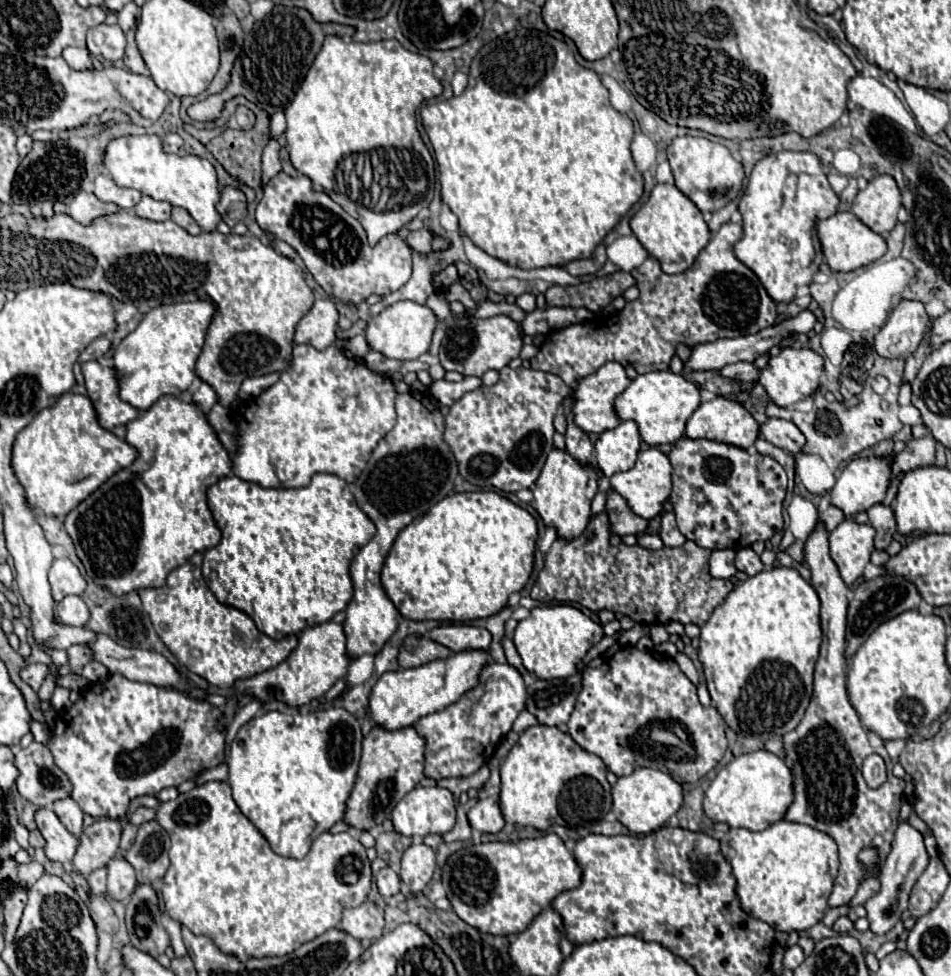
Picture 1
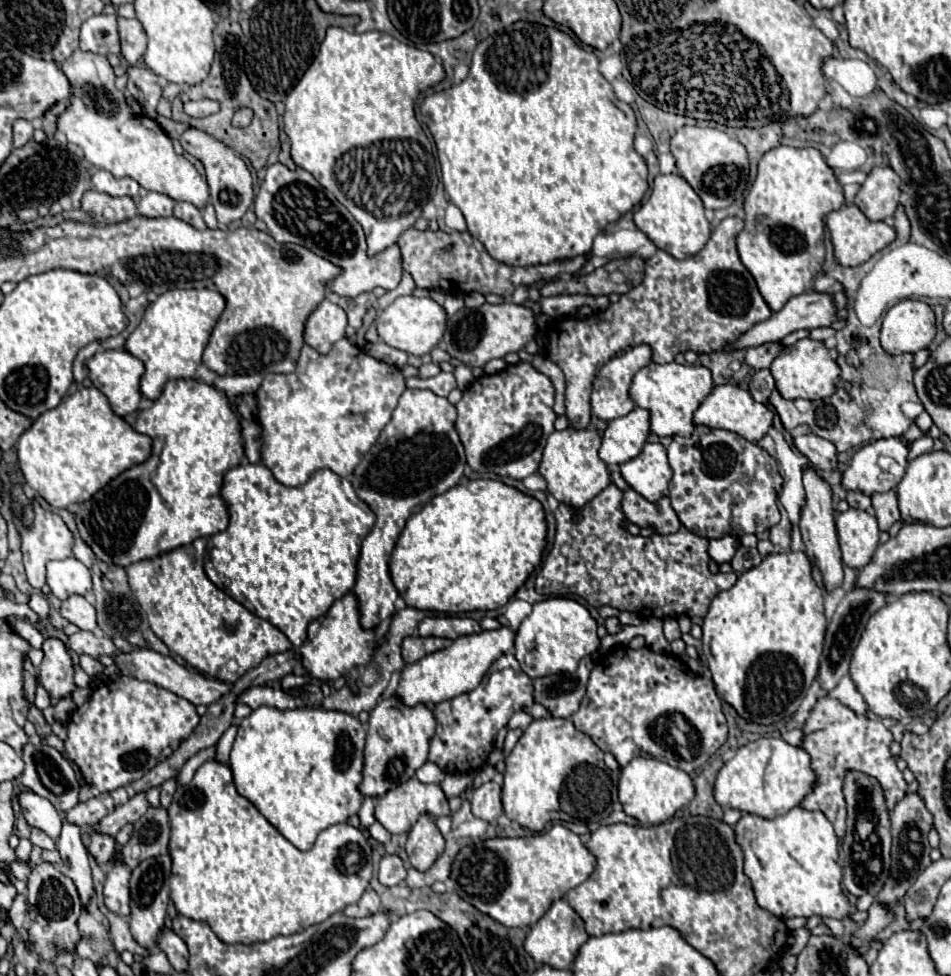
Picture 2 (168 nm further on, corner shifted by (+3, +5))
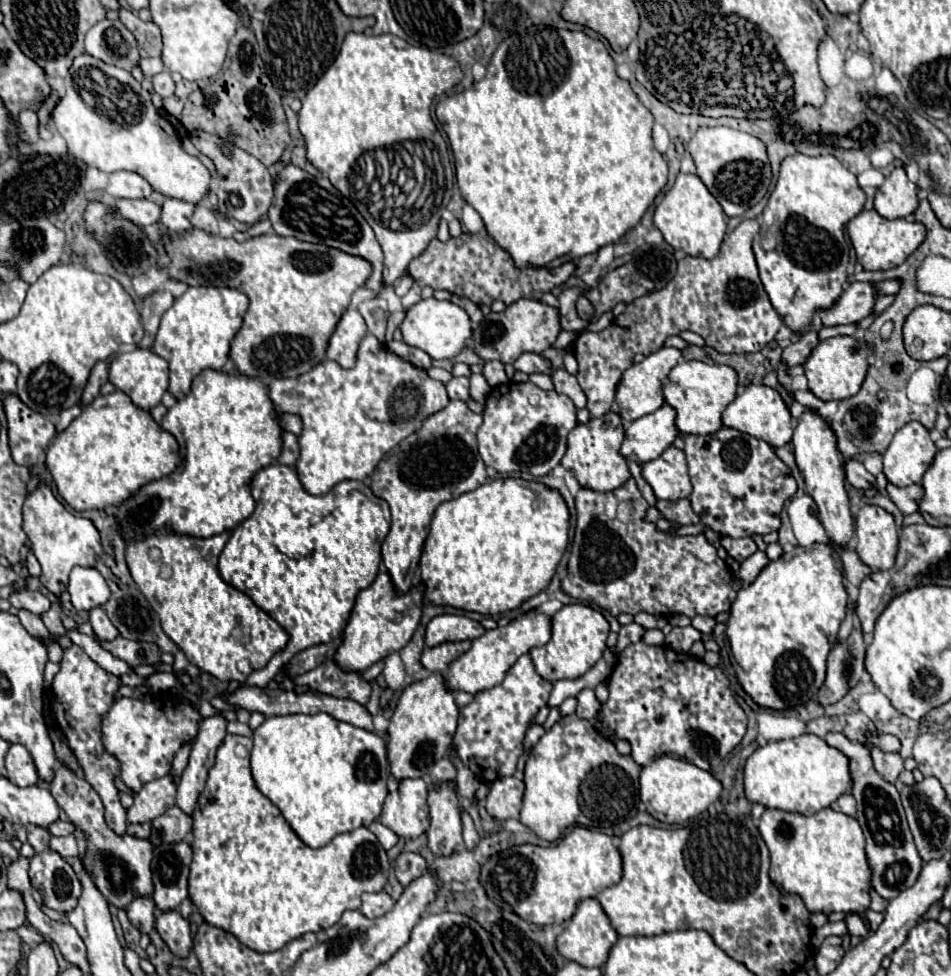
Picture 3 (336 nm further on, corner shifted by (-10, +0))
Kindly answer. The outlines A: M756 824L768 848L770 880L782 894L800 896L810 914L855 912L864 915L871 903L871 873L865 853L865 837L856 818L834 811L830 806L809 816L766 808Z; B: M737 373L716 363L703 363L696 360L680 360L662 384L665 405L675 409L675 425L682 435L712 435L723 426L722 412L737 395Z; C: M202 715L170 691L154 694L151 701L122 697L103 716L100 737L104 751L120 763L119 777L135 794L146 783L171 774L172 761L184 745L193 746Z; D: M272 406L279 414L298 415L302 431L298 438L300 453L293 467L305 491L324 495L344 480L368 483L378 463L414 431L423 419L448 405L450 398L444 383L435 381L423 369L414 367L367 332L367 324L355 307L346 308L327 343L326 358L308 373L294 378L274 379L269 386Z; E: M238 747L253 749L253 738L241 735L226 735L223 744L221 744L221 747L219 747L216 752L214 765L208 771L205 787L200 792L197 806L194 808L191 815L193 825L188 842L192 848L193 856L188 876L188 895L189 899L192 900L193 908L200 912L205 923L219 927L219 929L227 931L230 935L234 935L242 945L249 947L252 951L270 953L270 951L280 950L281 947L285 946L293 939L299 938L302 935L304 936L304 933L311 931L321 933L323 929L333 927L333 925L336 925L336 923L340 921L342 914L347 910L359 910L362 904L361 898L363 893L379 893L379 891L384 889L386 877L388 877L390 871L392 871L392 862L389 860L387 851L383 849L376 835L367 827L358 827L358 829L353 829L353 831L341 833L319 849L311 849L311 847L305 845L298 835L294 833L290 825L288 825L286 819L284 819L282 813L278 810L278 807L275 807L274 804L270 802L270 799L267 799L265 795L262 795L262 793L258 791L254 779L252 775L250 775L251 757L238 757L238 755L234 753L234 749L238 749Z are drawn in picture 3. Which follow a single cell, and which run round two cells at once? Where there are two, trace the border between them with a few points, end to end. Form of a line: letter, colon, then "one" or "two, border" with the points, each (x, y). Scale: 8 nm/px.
A: one
B: one
C: one
D: two, border (367, 332), (357, 345), (355, 360), (351, 367), (345, 368), (335, 360), (326, 358)
E: one

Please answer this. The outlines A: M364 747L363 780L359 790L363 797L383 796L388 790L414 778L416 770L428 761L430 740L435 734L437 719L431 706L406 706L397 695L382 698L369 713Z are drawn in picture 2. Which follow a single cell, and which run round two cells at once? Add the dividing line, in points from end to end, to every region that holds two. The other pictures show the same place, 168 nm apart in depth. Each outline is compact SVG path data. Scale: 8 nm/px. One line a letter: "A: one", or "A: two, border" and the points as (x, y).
A: one

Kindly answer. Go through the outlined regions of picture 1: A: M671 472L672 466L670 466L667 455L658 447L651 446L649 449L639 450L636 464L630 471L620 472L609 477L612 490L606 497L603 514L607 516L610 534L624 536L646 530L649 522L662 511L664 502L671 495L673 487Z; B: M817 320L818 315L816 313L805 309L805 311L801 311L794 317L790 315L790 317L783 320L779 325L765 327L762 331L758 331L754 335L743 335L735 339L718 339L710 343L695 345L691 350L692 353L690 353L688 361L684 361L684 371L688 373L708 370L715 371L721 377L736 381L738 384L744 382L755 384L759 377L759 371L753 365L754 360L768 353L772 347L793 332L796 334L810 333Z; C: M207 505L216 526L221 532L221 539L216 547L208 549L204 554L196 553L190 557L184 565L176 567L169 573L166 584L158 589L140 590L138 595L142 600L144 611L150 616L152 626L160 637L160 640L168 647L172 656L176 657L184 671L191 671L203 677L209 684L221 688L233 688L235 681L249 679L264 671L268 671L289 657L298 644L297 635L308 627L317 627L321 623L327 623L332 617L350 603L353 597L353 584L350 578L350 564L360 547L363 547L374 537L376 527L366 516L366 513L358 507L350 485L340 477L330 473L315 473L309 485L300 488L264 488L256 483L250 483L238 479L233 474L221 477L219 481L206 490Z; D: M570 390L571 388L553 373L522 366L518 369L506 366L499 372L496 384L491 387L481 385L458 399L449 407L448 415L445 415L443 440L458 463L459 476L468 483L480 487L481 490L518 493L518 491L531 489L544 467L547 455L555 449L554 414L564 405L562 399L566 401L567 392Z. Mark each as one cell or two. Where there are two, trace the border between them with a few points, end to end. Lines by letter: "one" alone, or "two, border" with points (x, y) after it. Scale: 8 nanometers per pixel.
A: two, border (612, 490), (615, 490), (625, 500), (626, 505), (633, 512), (648, 522)
B: two, border (752, 363), (747, 361), (729, 362), (717, 371)
C: two, border (203, 554), (201, 575), (219, 602), (242, 610), (261, 632), (271, 638), (296, 635)
D: one

